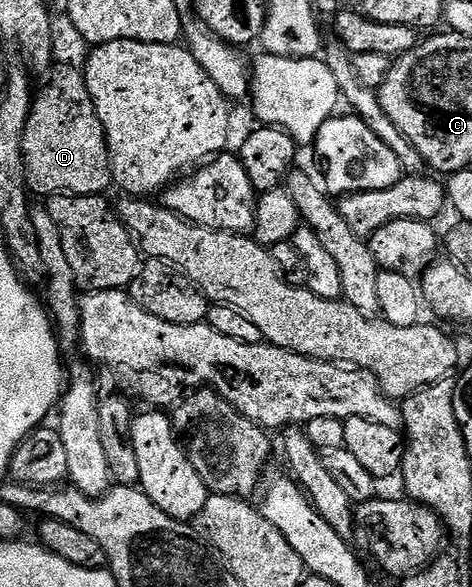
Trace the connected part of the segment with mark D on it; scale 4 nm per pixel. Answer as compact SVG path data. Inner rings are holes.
M57 67L48 74L45 86L36 90L33 106L23 131L23 163L25 183L30 194L51 197L95 197L104 194L108 185L114 184L114 162L111 160L109 139L105 135L105 125L93 106L91 91L87 91L85 74L80 69Z

